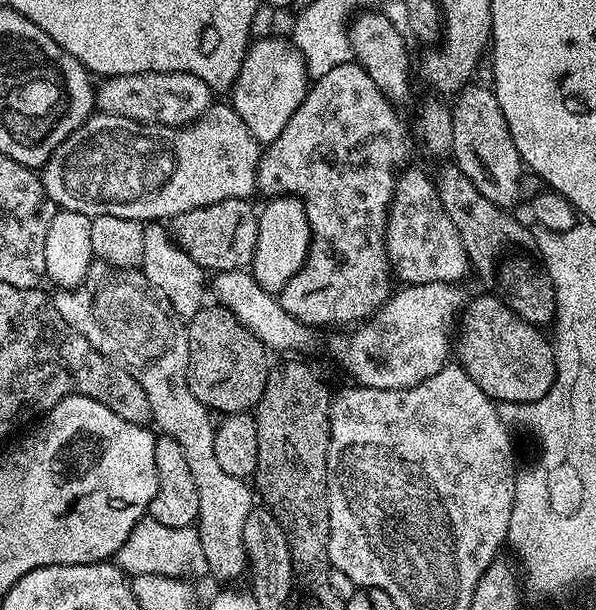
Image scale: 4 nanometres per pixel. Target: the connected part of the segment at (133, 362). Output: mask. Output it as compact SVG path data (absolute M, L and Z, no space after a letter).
M104 260L93 262L79 285L57 291L52 301L58 314L94 350L116 361L146 390L155 427L182 446L194 486L198 486L198 518L194 527L202 542L202 554L206 554L209 573L220 580L236 580L243 572L245 575L248 555L244 552L242 526L253 510L254 492L243 479L226 474L214 458L213 417L194 398L188 385L190 342L185 321L140 268L119 268Z

